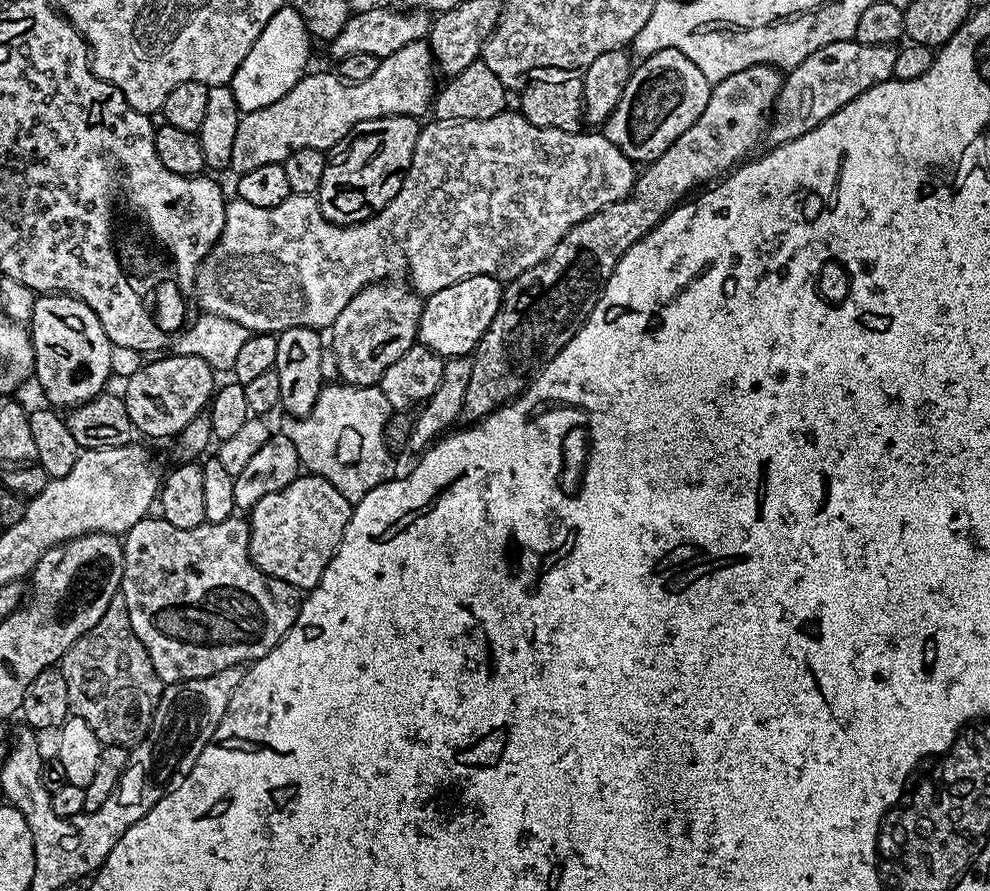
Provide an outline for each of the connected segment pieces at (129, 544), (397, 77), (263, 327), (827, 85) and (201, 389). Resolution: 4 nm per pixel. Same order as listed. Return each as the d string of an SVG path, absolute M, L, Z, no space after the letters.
M233 514L226 522L217 524L205 522L190 530L178 530L178 526L170 526L170 522L166 522L164 519L143 519L134 522L134 526L130 526L130 530L123 533L124 565L122 566L119 595L123 596L126 602L126 610L134 634L142 642L142 646L146 646L146 650L150 654L150 662L154 666L158 678L165 685L177 684L183 680L193 680L194 678L206 678L210 674L218 674L218 670L247 666L254 660L262 659L270 650L274 650L274 646L278 646L280 639L294 626L302 603L301 589L290 586L273 576L268 576L252 561L248 549L249 527L247 519L239 520L239 515Z
M427 39L419 40L418 42L410 42L410 46L402 46L402 50L394 50L394 54L390 54L389 56L383 57L381 59L380 65L378 66L378 70L374 70L374 74L370 74L370 78L366 78L366 82L358 82L357 84L349 84L347 80L341 80L339 75L333 74L332 76L328 72L316 72L313 71L311 74L305 74L301 80L294 85L293 88L290 89L286 94L282 94L282 98L278 98L278 102L270 102L270 106L262 106L262 110L254 110L253 112L245 112L241 115L240 121L238 122L238 134L234 134L234 151L230 153L230 158L232 159L230 168L231 171L234 170L233 173L239 174L241 172L249 172L250 170L255 170L257 166L270 166L271 164L283 164L284 159L287 158L290 154L294 154L294 150L302 150L303 148L318 148L321 150L330 150L333 146L335 146L338 141L342 138L346 138L346 134L350 134L350 130L354 130L354 126L358 126L358 122L370 122L374 118L386 118L387 116L415 116L417 118L423 117L423 112L426 113L431 109L433 99L438 91L438 83L436 84L436 76L438 77L438 69L432 58L432 49L428 46Z
M506 110L494 118L485 120L433 119L431 123L425 123L421 127L418 142L414 146L412 165L404 176L402 190L398 190L396 197L382 211L360 224L332 224L322 214L320 201L316 196L290 195L286 198L286 202L278 202L278 206L269 208L250 206L250 202L239 198L229 199L222 234L196 272L195 303L199 307L201 304L200 308L205 313L230 319L231 322L248 328L252 334L257 332L279 334L291 328L331 329L332 323L338 318L338 314L342 314L346 302L350 302L350 298L354 298L354 294L361 292L367 284L387 281L389 278L395 277L392 276L395 272L404 272L407 268L409 274L416 280L428 275L427 291L429 293L442 290L446 286L454 286L454 282L462 282L466 278L475 276L494 276L501 282L507 282L518 274L538 266L538 262L545 260L554 250L554 246L558 246L562 237L574 226L578 226L578 222L598 214L598 210L602 210L614 202L627 200L632 191L632 185L636 183L638 168L634 161L626 158L626 154L622 154L622 150L618 150L618 146L614 146L614 142L610 142L596 130L588 130L588 133L584 130L563 132L553 128L534 126L516 110Z
M855 38L830 42L830 46L822 46L822 50L814 50L810 58L806 58L785 75L780 97L772 109L766 133L766 140L769 140L767 143L775 146L794 138L802 138L802 134L826 122L830 114L854 102L854 98L870 90L870 86L893 79L896 54L897 49L891 44L870 46L859 44Z
M168 354L160 361L142 363L124 384L122 397L133 429L144 436L180 435L187 424L207 409L218 387L217 373L202 358Z

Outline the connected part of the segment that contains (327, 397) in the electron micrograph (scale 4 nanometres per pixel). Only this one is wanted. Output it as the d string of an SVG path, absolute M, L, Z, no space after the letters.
M330 382L321 387L318 401L308 416L285 417L280 432L294 443L301 465L311 475L330 482L349 504L355 506L370 490L395 477L395 457L386 447L384 438L386 422L393 411L379 385L354 387L343 382Z

